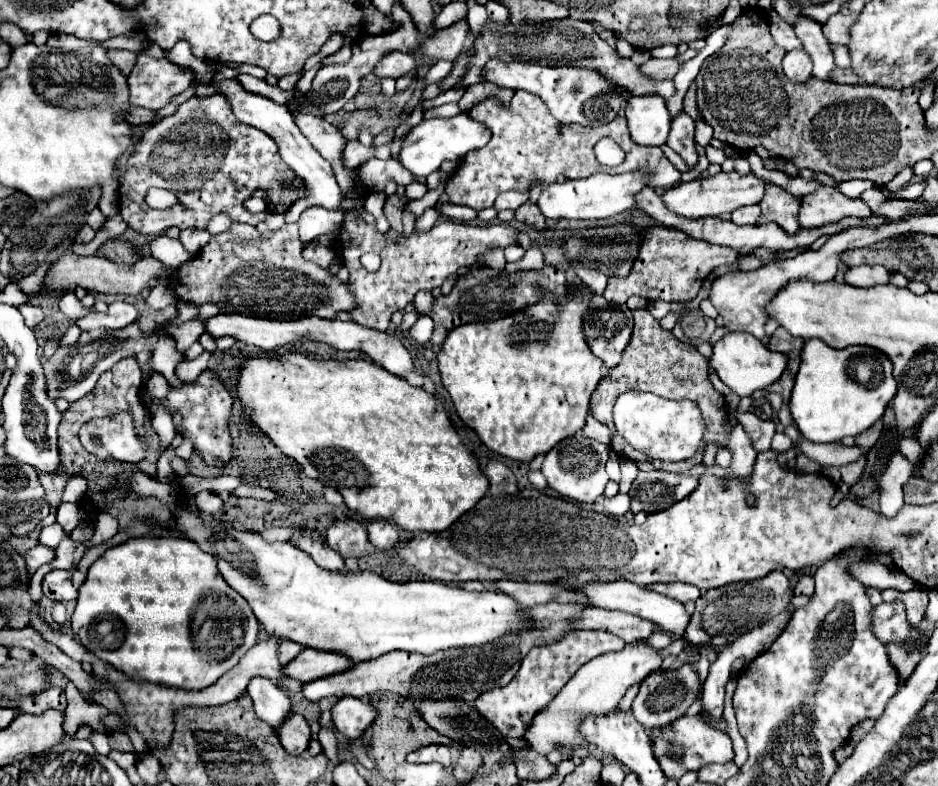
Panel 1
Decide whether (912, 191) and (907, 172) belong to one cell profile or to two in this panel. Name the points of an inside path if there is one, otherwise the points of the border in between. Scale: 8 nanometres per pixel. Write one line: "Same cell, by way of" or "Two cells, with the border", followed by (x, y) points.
Two cells, with the border (887, 186), (891, 192), (898, 192), (900, 189), (908, 185), (913, 180), (915, 180)

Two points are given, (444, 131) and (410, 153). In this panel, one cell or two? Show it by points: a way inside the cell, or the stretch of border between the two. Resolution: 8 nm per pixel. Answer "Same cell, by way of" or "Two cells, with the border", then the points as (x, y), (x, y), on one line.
Same cell, by way of (427, 146)

